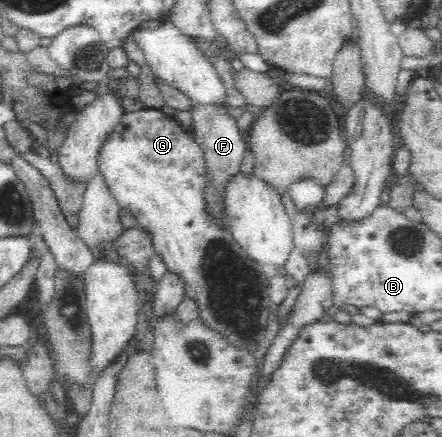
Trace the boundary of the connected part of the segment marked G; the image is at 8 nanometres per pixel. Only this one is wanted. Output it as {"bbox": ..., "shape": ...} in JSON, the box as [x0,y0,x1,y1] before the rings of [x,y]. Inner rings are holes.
{"bbox":[98,107,270,347],"shape":[[[143,107],[140,110],[132,111],[129,113],[123,113],[120,121],[112,129],[110,135],[102,141],[98,151],[98,167],[99,173],[102,174],[106,187],[110,190],[112,197],[119,203],[121,209],[129,209],[137,219],[137,225],[143,227],[146,231],[151,233],[153,239],[153,246],[155,253],[160,253],[163,257],[166,267],[170,271],[178,271],[183,277],[183,280],[187,283],[185,287],[185,293],[188,298],[196,299],[198,302],[199,316],[203,317],[206,325],[213,326],[214,329],[220,329],[221,333],[225,334],[234,345],[240,345],[241,347],[249,347],[253,342],[257,342],[260,336],[266,331],[266,324],[270,319],[270,305],[269,293],[268,293],[268,281],[269,275],[265,269],[263,269],[258,262],[250,259],[246,252],[242,249],[242,246],[233,238],[233,235],[226,231],[224,228],[220,228],[208,214],[206,214],[206,204],[204,204],[204,181],[206,181],[206,167],[203,157],[203,150],[193,140],[190,135],[184,130],[182,125],[173,117],[164,114],[161,109],[146,108]]]}

